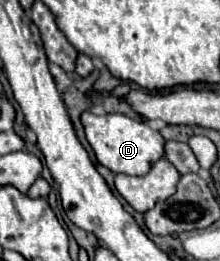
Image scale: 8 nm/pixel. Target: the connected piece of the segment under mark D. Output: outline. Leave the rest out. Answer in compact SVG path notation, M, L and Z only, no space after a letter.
M83 113L81 119L85 125L87 141L93 147L97 161L113 173L147 175L151 165L165 157L165 139L159 131L153 131L145 121L131 119L121 113L109 113L101 117L93 113Z

